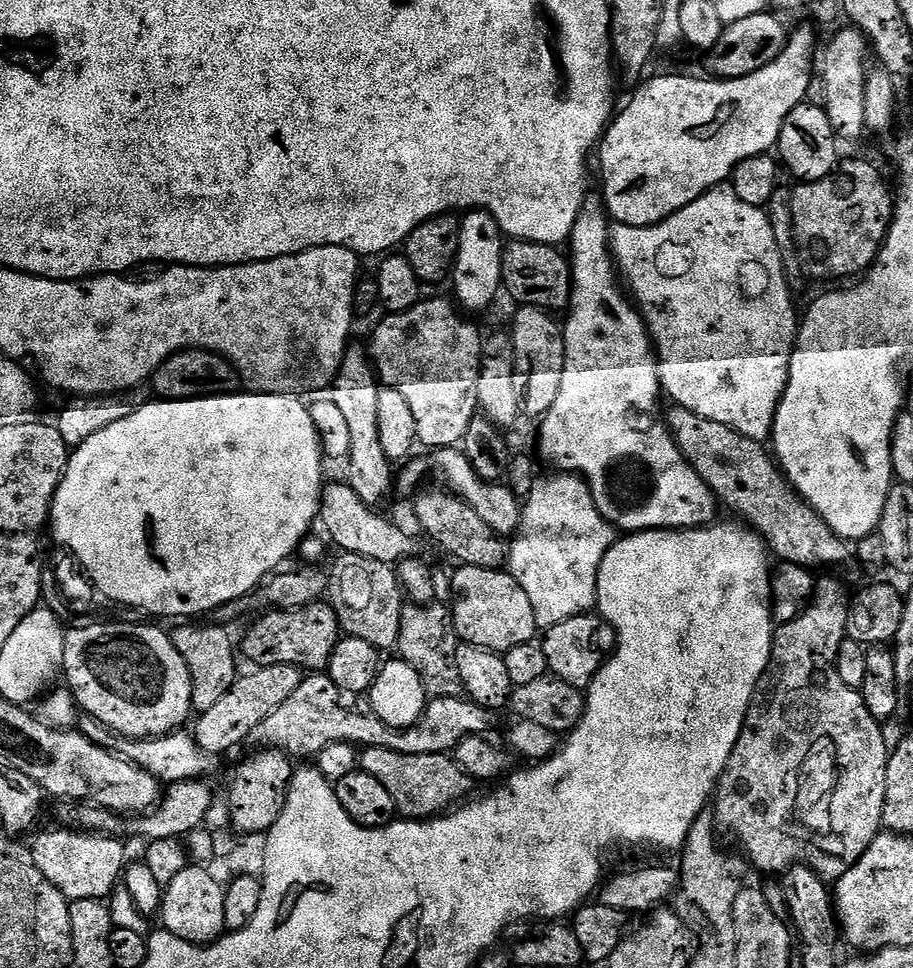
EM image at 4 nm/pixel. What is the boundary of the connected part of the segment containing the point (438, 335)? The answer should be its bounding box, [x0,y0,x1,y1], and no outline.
[370,298,482,450]

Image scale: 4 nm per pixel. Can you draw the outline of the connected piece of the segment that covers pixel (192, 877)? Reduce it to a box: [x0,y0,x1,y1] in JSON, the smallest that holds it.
[158,866,226,944]

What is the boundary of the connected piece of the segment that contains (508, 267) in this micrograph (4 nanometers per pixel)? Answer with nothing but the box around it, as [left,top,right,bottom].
[500,240,572,314]

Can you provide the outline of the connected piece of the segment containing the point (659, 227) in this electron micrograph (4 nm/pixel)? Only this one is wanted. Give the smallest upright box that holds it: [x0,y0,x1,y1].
[610,182,798,441]

